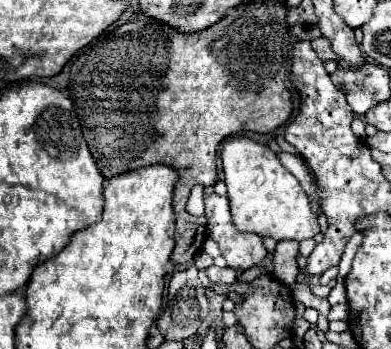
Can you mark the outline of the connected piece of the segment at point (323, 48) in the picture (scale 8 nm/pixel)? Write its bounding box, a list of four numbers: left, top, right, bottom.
[311,38,337,60]

